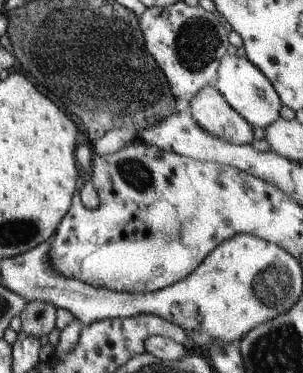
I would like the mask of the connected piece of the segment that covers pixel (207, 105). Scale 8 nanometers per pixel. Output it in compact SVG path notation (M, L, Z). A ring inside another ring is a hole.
M214 84L200 88L188 100L188 111L202 131L232 145L249 145L252 126L224 101Z

